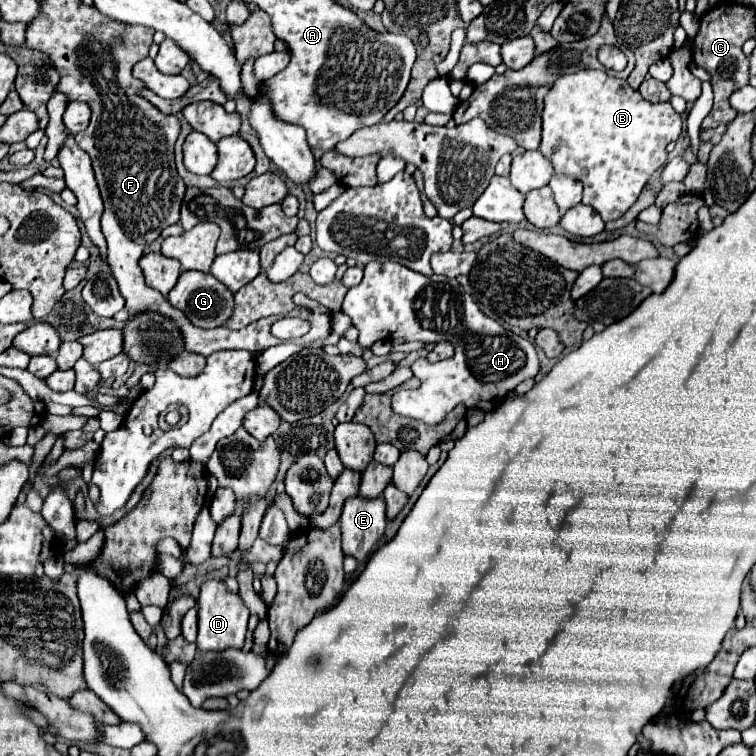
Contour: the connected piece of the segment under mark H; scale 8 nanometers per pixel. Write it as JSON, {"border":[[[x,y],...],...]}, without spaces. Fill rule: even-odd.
{"border":[[[372,261],[364,267],[362,283],[348,289],[342,303],[342,311],[350,315],[354,327],[360,331],[358,343],[362,347],[370,347],[376,341],[392,341],[396,337],[404,337],[406,341],[424,341],[428,345],[434,345],[438,341],[450,341],[456,347],[452,359],[444,359],[437,363],[414,363],[412,371],[422,385],[414,391],[398,391],[392,399],[392,407],[398,415],[420,419],[428,425],[438,425],[458,403],[464,403],[466,407],[478,407],[482,411],[494,411],[504,401],[504,397],[516,389],[518,383],[522,383],[528,377],[534,377],[540,369],[536,349],[528,339],[508,333],[498,321],[486,317],[478,309],[474,299],[468,293],[464,293],[460,283],[444,275],[426,277],[408,267],[402,267],[400,263]]]}

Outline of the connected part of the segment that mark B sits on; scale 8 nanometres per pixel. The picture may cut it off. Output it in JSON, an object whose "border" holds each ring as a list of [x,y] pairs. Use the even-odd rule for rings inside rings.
{"border":[[[584,69],[574,75],[562,75],[544,99],[540,153],[554,165],[558,175],[572,175],[584,183],[584,205],[594,207],[604,221],[620,219],[638,199],[650,175],[664,167],[666,145],[676,141],[682,131],[682,119],[666,103],[650,103],[642,99],[624,79],[614,79],[604,71]]]}

